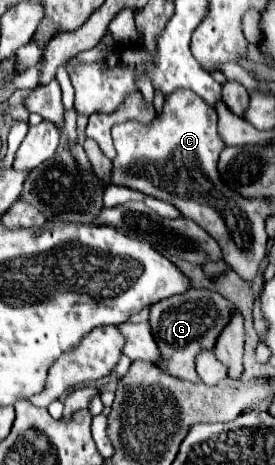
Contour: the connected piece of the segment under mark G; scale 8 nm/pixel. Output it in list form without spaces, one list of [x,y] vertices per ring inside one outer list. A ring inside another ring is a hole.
[[[190,288],[184,294],[170,296],[150,306],[148,322],[152,328],[152,336],[160,350],[160,360],[156,366],[170,376],[198,382],[198,374],[194,370],[194,356],[204,348],[214,348],[216,334],[220,334],[224,322],[228,322],[228,314],[234,306],[214,290],[208,288]]]

